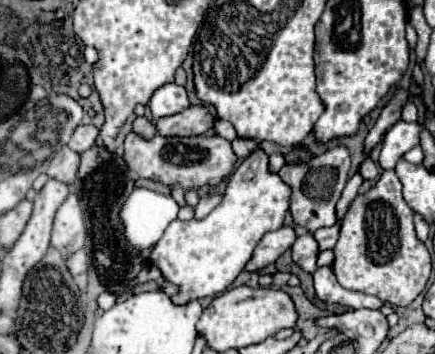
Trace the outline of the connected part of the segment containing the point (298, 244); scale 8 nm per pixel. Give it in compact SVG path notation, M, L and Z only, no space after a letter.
M306 233L294 241L292 259L306 273L316 271L316 257L318 257L318 249L316 249L316 239L312 237L312 233Z

